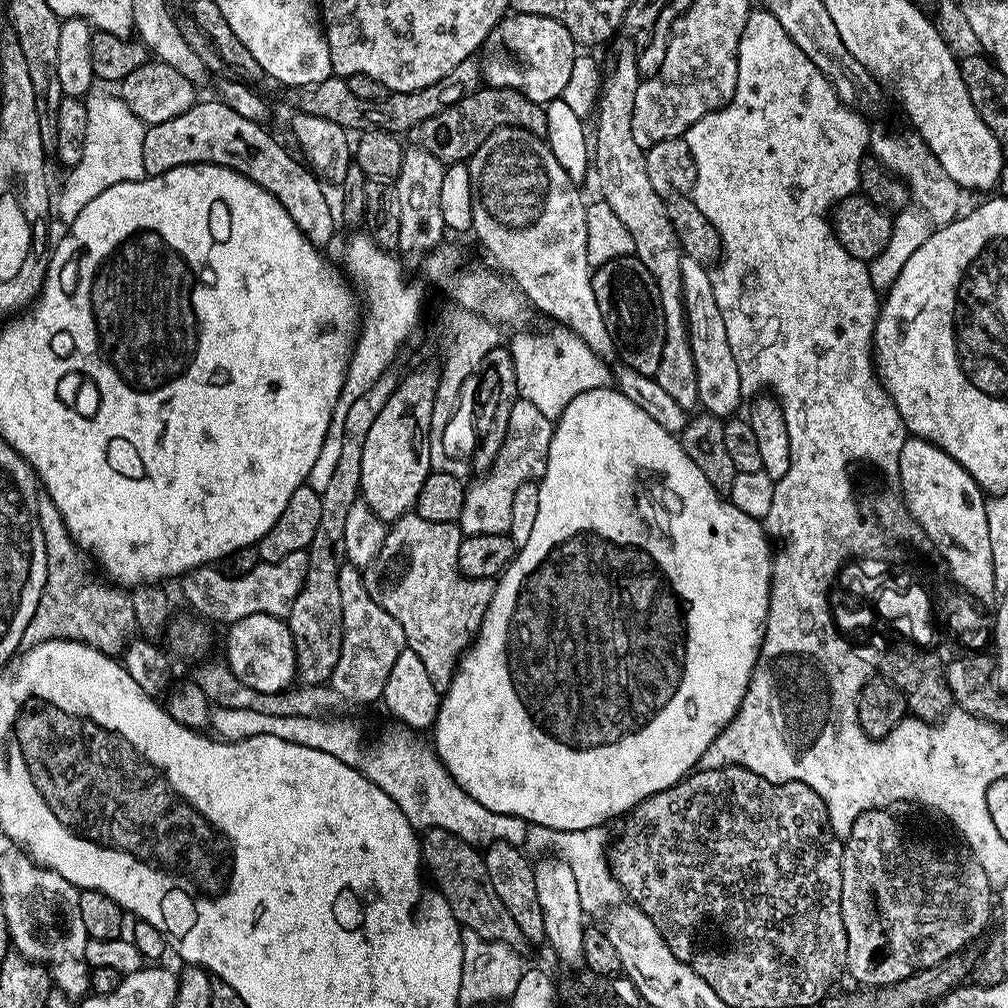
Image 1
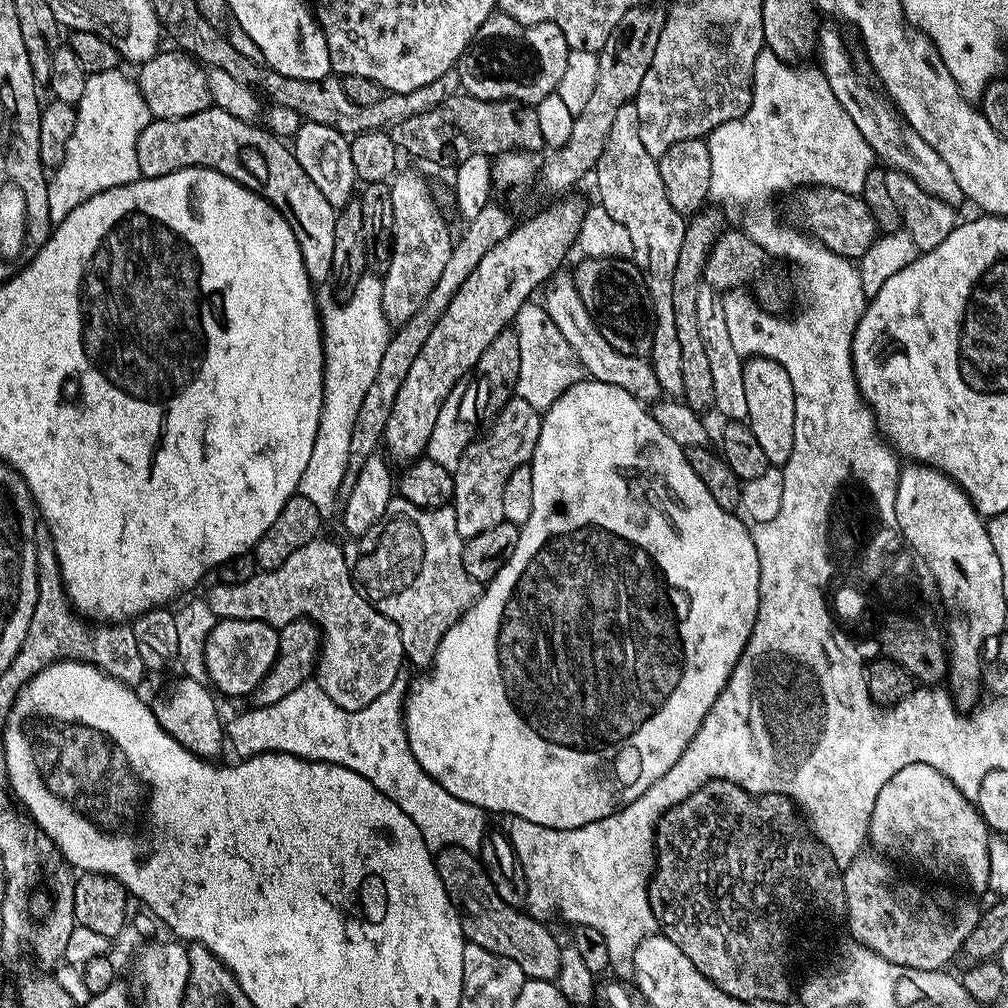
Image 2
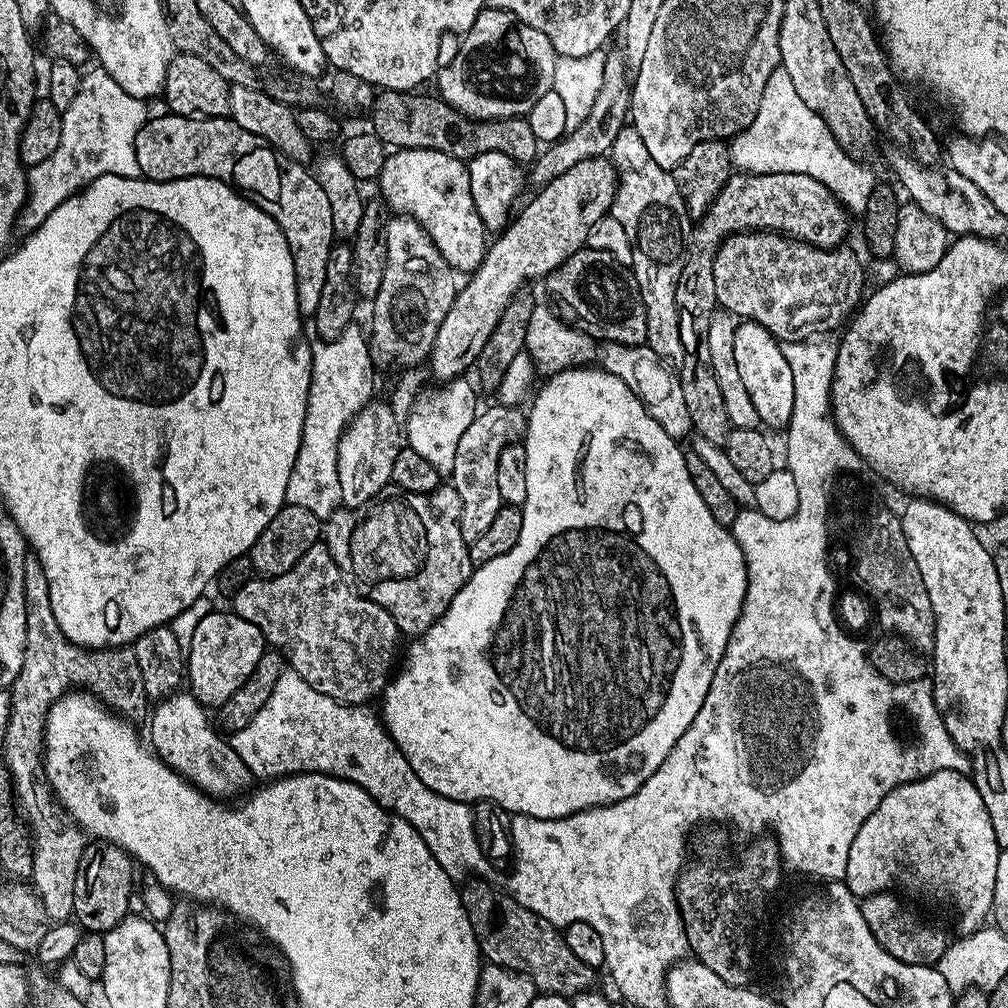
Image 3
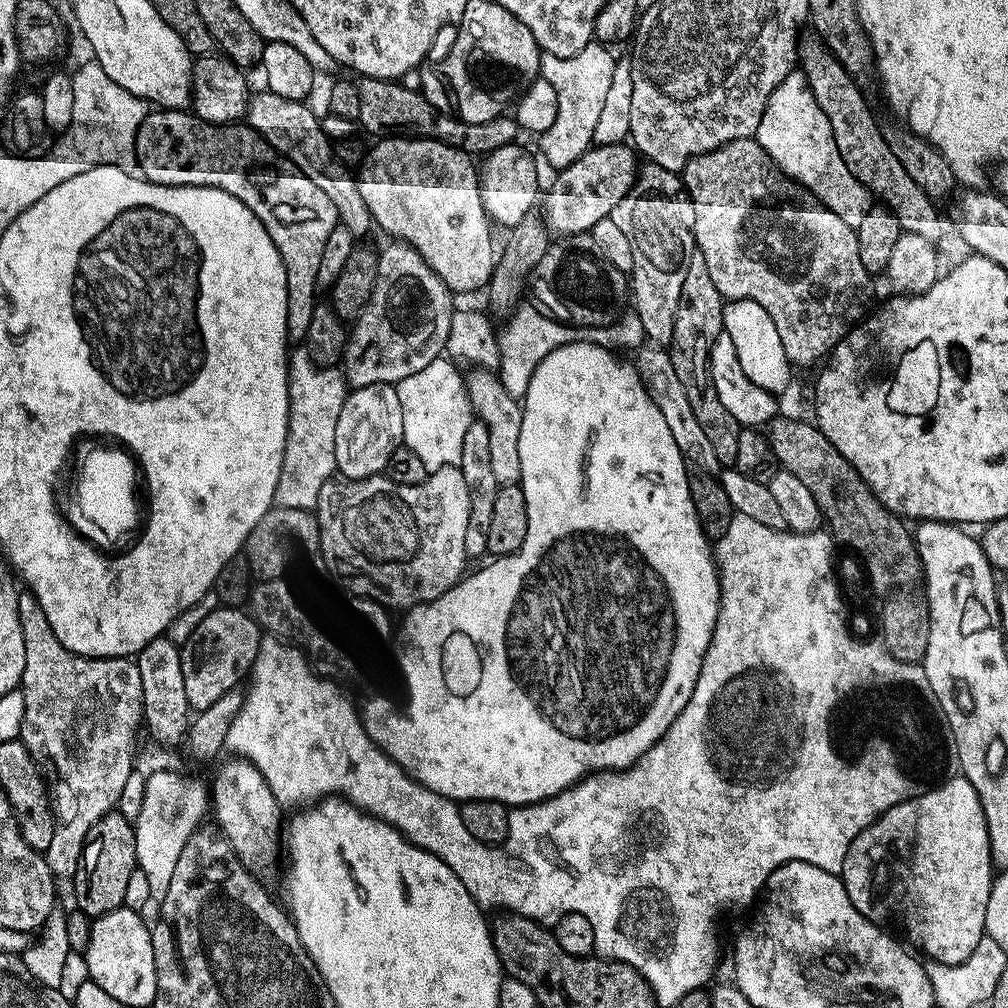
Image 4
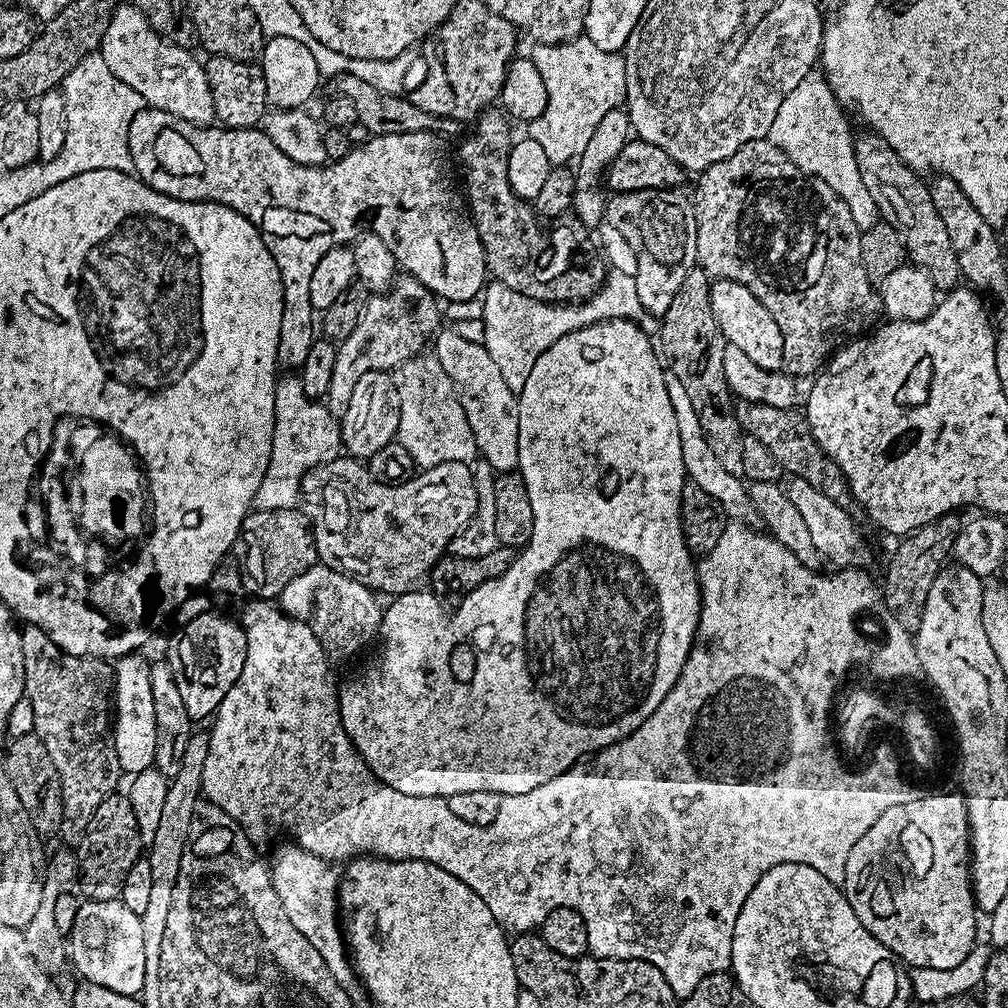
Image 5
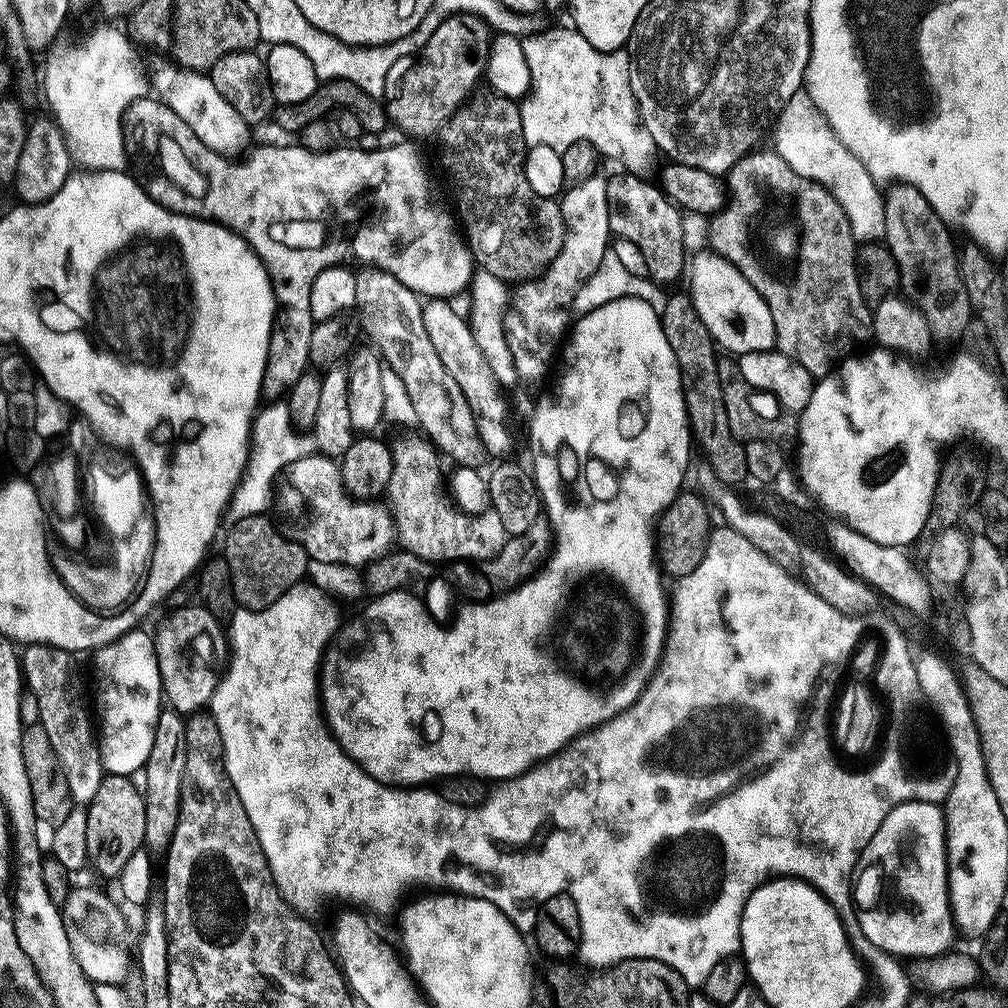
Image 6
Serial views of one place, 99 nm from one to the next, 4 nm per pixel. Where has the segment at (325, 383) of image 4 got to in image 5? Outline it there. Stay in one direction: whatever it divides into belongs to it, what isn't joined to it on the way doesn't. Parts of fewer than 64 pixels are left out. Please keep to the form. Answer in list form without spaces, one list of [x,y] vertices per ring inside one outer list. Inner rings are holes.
[[[284,374],[276,381],[274,394],[274,430],[272,453],[266,474],[256,491],[255,507],[259,510],[282,510],[297,507],[300,483],[311,468],[326,466],[341,455],[342,441],[337,417],[328,411],[327,403],[311,400],[302,390],[299,375]]]

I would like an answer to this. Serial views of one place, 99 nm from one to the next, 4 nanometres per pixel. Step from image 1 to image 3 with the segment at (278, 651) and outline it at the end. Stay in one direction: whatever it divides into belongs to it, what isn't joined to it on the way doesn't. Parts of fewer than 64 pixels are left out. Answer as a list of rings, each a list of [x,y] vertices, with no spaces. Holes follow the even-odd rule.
[[[213,610],[199,622],[194,631],[194,638],[186,651],[186,684],[198,703],[205,706],[219,706],[230,698],[254,674],[258,662],[266,651],[264,635],[254,626],[254,622],[246,622],[246,618],[237,616],[231,610],[219,612]]]

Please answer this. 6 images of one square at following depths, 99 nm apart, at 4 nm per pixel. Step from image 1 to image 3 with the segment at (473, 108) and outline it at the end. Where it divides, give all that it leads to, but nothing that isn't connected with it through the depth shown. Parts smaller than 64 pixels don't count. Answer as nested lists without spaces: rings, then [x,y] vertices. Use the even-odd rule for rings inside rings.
[[[387,90],[377,91],[376,101],[372,107],[370,113],[370,124],[371,131],[375,132],[376,137],[378,137],[381,142],[389,149],[399,150],[401,148],[425,148],[426,150],[438,150],[442,154],[450,154],[454,158],[459,160],[469,162],[476,155],[484,154],[487,151],[500,151],[502,154],[509,155],[510,158],[514,159],[521,166],[531,165],[532,161],[536,159],[538,155],[538,141],[534,138],[534,130],[530,130],[527,119],[521,118],[519,116],[511,116],[505,120],[471,120],[469,116],[462,115],[458,110],[454,110],[454,106],[450,106],[445,100],[441,100],[439,95],[432,94],[432,96],[416,96],[420,94],[413,94],[412,92],[389,92]]]

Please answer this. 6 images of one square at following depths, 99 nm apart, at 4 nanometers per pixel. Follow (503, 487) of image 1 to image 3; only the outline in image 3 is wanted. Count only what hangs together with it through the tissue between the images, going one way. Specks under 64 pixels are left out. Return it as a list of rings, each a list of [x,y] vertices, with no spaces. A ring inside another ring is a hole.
[[[493,403],[493,408],[477,411],[474,422],[466,426],[466,434],[454,450],[454,470],[451,483],[460,496],[460,529],[462,538],[469,542],[477,540],[494,523],[502,501],[498,494],[498,458],[507,444],[519,441],[526,427],[526,416],[519,407]],[[453,480],[453,481],[452,481]]]

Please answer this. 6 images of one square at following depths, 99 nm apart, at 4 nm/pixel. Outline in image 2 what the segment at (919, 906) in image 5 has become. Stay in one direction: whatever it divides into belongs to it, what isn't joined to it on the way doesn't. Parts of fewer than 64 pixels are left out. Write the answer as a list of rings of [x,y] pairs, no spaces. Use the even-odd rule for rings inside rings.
[[[912,765],[903,767],[902,770],[898,770],[894,774],[894,778],[890,778],[890,782],[886,782],[886,786],[882,786],[882,794],[878,794],[878,802],[874,802],[874,810],[872,811],[870,826],[868,827],[868,840],[870,841],[871,847],[885,857],[891,858],[896,862],[901,862],[900,860],[909,860],[910,863],[917,864],[926,875],[937,876],[937,878],[940,879],[937,881],[952,882],[948,880],[957,880],[960,884],[969,884],[969,886],[973,888],[973,890],[971,889],[973,893],[987,893],[989,891],[990,829],[988,825],[984,823],[984,817],[981,816],[979,811],[974,807],[973,801],[964,797],[958,790],[958,787],[954,786],[954,783],[951,782],[951,779],[946,777],[946,775],[939,773],[934,766]]]

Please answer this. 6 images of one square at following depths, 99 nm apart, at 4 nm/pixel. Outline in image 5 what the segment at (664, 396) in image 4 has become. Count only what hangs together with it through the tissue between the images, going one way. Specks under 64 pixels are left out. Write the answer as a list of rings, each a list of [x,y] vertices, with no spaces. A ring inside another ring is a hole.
[[[669,375],[664,385],[670,394],[670,406],[674,406],[674,418],[678,418],[678,436],[682,438],[682,462],[687,479],[706,490],[709,501],[717,504],[732,521],[740,526],[761,523],[756,507],[750,502],[750,496],[745,481],[734,474],[726,474],[726,469],[718,462],[718,457],[710,451],[710,442],[706,442],[706,434],[702,434],[702,426],[698,423],[698,414],[694,414],[694,406],[690,406],[690,398],[678,382],[678,378]]]

